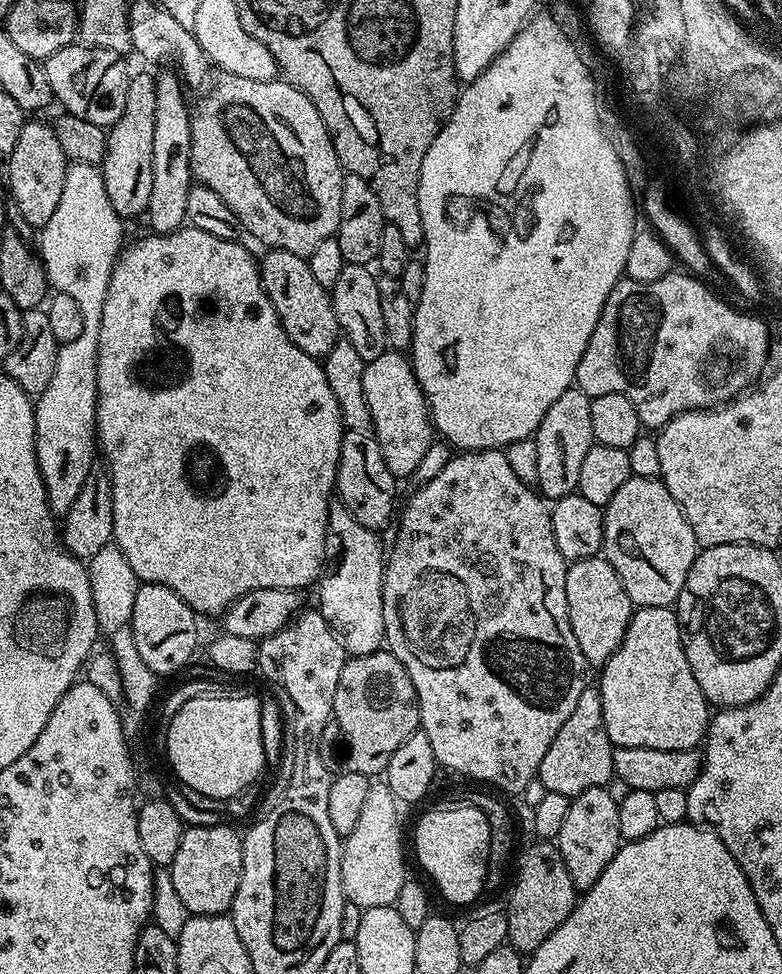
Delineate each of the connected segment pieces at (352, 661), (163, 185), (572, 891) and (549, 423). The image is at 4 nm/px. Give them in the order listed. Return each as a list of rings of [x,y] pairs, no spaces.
[[[381,650],[379,652],[375,652],[374,654],[362,654],[361,656],[348,656],[345,659],[344,665],[342,666],[342,674],[338,674],[338,686],[334,690],[334,698],[332,699],[332,715],[334,717],[335,727],[340,727],[339,735],[342,737],[344,735],[344,740],[348,743],[348,752],[346,748],[346,768],[349,772],[357,772],[358,774],[362,774],[363,776],[367,776],[369,778],[376,778],[376,775],[387,773],[388,763],[390,762],[390,758],[394,758],[394,750],[398,750],[398,746],[402,746],[402,742],[406,742],[406,738],[410,738],[410,734],[414,734],[420,728],[420,707],[418,706],[418,698],[416,697],[416,691],[414,690],[414,682],[410,682],[410,674],[406,670],[406,666],[402,662],[398,662],[398,658],[393,652],[387,650]]]
[[[172,70],[161,71],[156,76],[154,94],[154,158],[152,159],[152,181],[150,182],[150,202],[146,221],[153,233],[176,232],[185,227],[186,197],[194,183],[190,146],[192,145],[192,112],[190,104],[184,101],[185,85],[179,75]]]
[[[535,842],[520,856],[520,869],[516,872],[516,881],[512,884],[512,893],[508,896],[506,911],[508,914],[508,939],[521,954],[530,954],[574,910],[578,899],[576,885],[563,862],[563,856],[557,845],[552,842]]]
[[[575,386],[568,388],[546,410],[540,429],[534,437],[538,446],[538,478],[536,484],[540,494],[555,502],[578,489],[578,473],[582,470],[582,461],[593,446],[592,427],[590,426],[591,399],[582,389]]]

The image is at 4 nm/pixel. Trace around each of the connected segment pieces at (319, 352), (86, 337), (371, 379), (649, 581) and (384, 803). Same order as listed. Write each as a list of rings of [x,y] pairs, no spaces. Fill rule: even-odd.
[[[274,248],[265,251],[265,253],[265,256],[261,255],[258,260],[260,281],[270,298],[270,302],[274,306],[274,310],[278,314],[278,318],[282,322],[282,330],[286,330],[290,342],[294,342],[294,346],[298,346],[298,350],[302,350],[306,354],[317,358],[328,356],[330,350],[334,350],[334,346],[342,338],[338,314],[334,314],[334,302],[332,301],[331,291],[324,288],[322,282],[318,282],[314,278],[314,273],[310,271],[310,266],[305,257],[298,254],[290,254],[281,248]]]
[[[78,162],[77,164],[69,163],[66,170],[66,186],[62,186],[62,199],[58,201],[58,206],[54,209],[54,214],[50,217],[50,222],[46,222],[44,227],[39,229],[40,248],[38,244],[38,255],[41,262],[44,263],[44,272],[48,275],[49,285],[56,292],[65,292],[70,294],[70,298],[74,298],[74,302],[78,302],[78,306],[82,309],[82,318],[84,325],[82,326],[82,334],[78,334],[78,338],[74,338],[74,342],[66,342],[60,345],[58,350],[58,362],[54,366],[54,378],[50,378],[50,386],[46,386],[46,390],[35,401],[36,409],[36,457],[38,458],[38,466],[40,473],[44,479],[44,485],[48,491],[48,503],[52,506],[53,513],[63,514],[67,512],[69,506],[74,502],[74,498],[78,498],[78,490],[82,490],[82,482],[86,482],[86,474],[90,474],[90,470],[94,466],[92,460],[98,456],[98,441],[96,438],[96,395],[98,394],[98,330],[102,322],[102,306],[106,302],[106,294],[108,293],[108,283],[112,277],[112,271],[116,265],[117,259],[122,251],[124,240],[124,224],[125,221],[114,210],[114,206],[110,206],[110,198],[106,198],[106,186],[104,185],[104,173],[95,164],[87,164],[86,162]]]
[[[389,350],[367,361],[362,374],[362,390],[366,394],[366,406],[370,406],[371,433],[382,450],[390,474],[397,478],[412,477],[426,450],[430,450],[434,429],[424,391],[412,372],[409,357],[403,351]]]
[[[632,476],[622,484],[618,494],[603,505],[604,559],[614,566],[626,594],[636,608],[675,605],[686,574],[694,562],[698,545],[690,522],[682,514],[678,502],[666,490],[663,480],[654,476]]]
[[[374,786],[366,794],[362,814],[354,830],[343,837],[340,869],[345,901],[356,910],[395,905],[410,872],[404,869],[404,832],[400,829],[400,808],[396,796],[386,786]]]

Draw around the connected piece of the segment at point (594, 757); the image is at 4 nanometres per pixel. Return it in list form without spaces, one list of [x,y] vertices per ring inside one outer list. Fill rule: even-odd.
[[[586,687],[578,697],[578,706],[574,706],[574,714],[570,714],[570,718],[562,722],[562,730],[554,734],[554,742],[550,742],[546,758],[542,758],[538,779],[542,782],[542,786],[546,786],[548,792],[569,798],[576,797],[591,787],[605,787],[609,783],[607,780],[613,779],[613,747],[606,734],[599,687]]]

